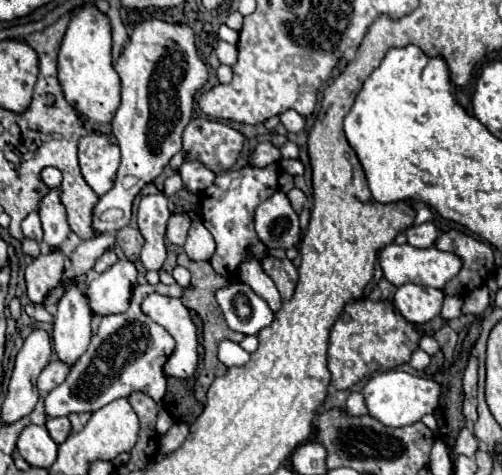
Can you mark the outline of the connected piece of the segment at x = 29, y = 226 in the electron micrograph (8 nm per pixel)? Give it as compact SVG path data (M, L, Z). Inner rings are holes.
M32 212L24 218L22 222L22 232L24 232L24 238L30 238L30 240L36 240L40 246L44 246L44 242L40 240L42 236L42 228L40 228L40 218L38 218L38 212Z

